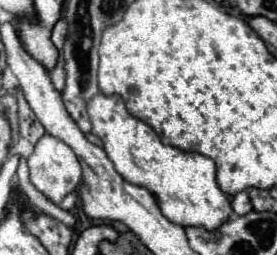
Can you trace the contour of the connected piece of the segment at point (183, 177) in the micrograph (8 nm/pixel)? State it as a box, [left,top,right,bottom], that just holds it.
[88,93,232,231]

